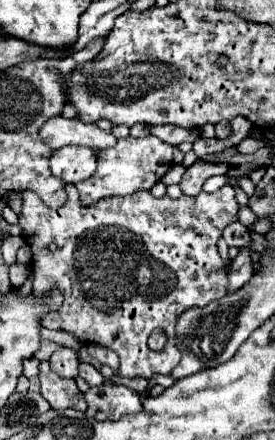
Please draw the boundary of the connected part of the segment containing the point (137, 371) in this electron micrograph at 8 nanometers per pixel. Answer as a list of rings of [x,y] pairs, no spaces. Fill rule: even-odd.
[[[68,184],[68,186],[66,186],[66,192],[68,192],[68,200],[66,200],[66,204],[64,204],[62,208],[58,208],[58,210],[48,208],[48,206],[38,198],[38,194],[28,192],[28,190],[22,192],[22,210],[20,210],[20,216],[18,216],[18,226],[22,228],[22,238],[30,244],[32,254],[34,254],[34,260],[32,260],[32,276],[34,276],[34,290],[32,290],[32,296],[34,296],[34,298],[44,298],[44,294],[48,294],[52,288],[58,288],[60,294],[62,294],[62,298],[64,298],[64,302],[62,302],[62,306],[60,306],[58,310],[44,314],[42,326],[44,326],[44,328],[50,328],[50,330],[66,330],[66,332],[74,334],[74,338],[76,338],[78,342],[82,342],[82,344],[92,342],[92,344],[100,344],[100,346],[106,346],[106,348],[114,350],[114,352],[118,354],[118,358],[120,358],[120,376],[124,376],[124,378],[134,378],[134,376],[152,378],[152,374],[156,374],[156,372],[160,372],[160,374],[170,374],[172,368],[180,362],[180,350],[176,348],[176,334],[174,334],[174,322],[176,322],[176,318],[178,318],[186,308],[192,308],[192,306],[206,306],[208,302],[218,300],[218,298],[222,298],[222,296],[226,294],[226,284],[228,284],[228,282],[226,282],[226,280],[228,280],[228,278],[226,278],[226,266],[224,266],[224,262],[222,262],[222,258],[220,258],[220,254],[218,254],[216,242],[222,238],[222,230],[224,230],[228,224],[232,224],[232,222],[238,220],[238,218],[236,218],[238,202],[236,202],[236,198],[234,198],[234,190],[232,190],[228,184],[224,184],[220,190],[216,190],[216,192],[212,192],[212,194],[208,194],[208,192],[200,192],[198,196],[186,196],[186,194],[182,194],[180,198],[170,198],[168,194],[162,196],[162,198],[154,198],[148,190],[140,190],[140,192],[134,192],[134,194],[128,194],[128,196],[114,196],[114,198],[100,200],[100,202],[96,202],[94,206],[88,206],[88,208],[80,206],[78,190],[76,190],[74,184]],[[50,244],[56,244],[58,250],[52,252],[52,250],[48,248]],[[156,328],[162,328],[162,330],[166,332],[166,336],[168,336],[166,346],[164,346],[162,350],[158,350],[158,352],[156,352],[156,350],[150,350],[150,346],[148,346],[148,338],[150,338],[150,334],[152,334]]]

